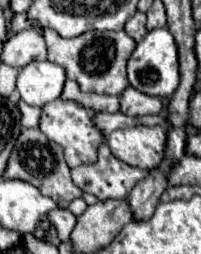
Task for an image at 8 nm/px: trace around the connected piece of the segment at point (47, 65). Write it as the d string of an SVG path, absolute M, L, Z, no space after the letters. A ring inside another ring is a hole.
M34 60L28 66L20 68L16 88L26 104L44 106L60 96L64 80L64 68L48 60Z

